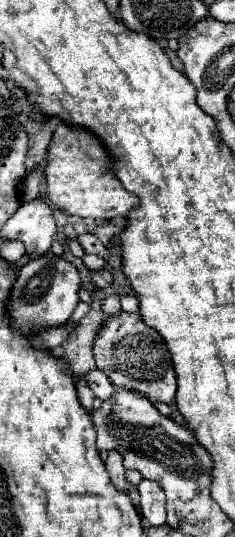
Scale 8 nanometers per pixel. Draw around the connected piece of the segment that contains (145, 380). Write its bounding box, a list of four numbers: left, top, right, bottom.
[93,312,177,404]

